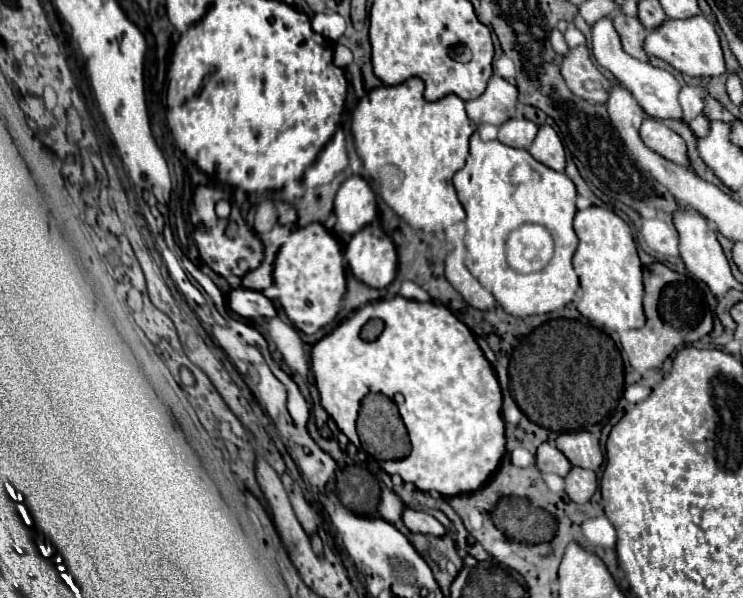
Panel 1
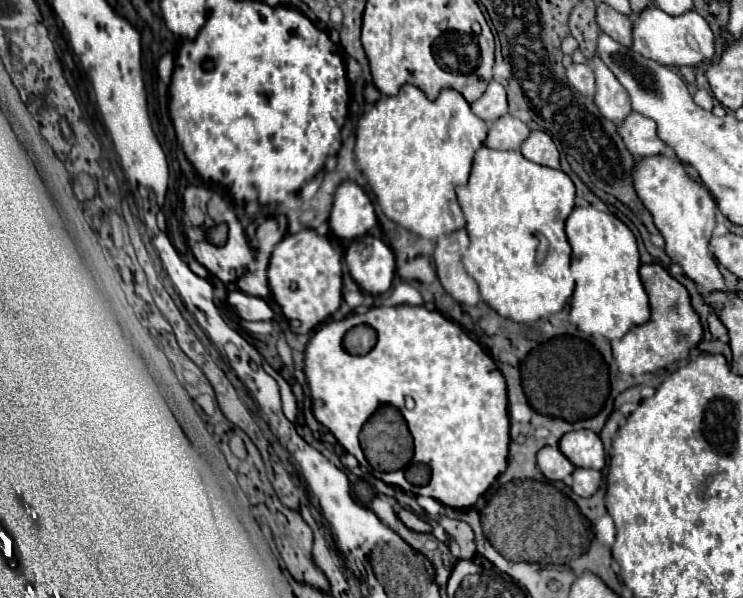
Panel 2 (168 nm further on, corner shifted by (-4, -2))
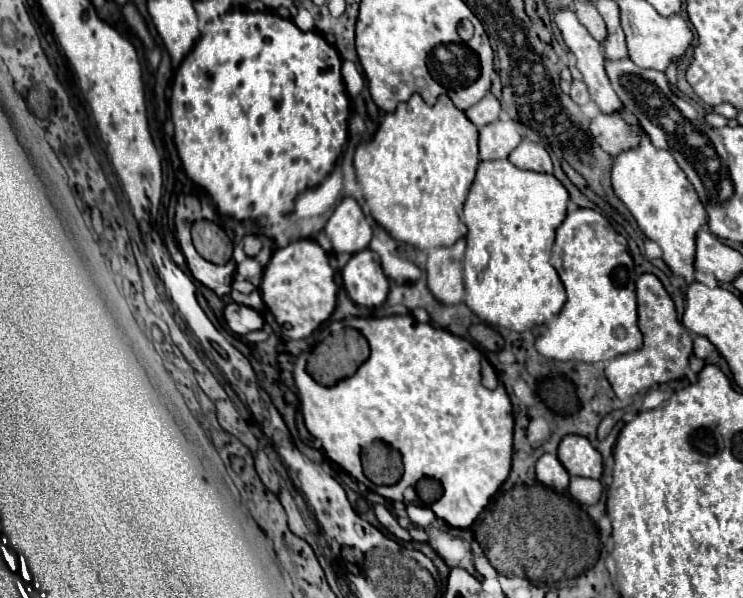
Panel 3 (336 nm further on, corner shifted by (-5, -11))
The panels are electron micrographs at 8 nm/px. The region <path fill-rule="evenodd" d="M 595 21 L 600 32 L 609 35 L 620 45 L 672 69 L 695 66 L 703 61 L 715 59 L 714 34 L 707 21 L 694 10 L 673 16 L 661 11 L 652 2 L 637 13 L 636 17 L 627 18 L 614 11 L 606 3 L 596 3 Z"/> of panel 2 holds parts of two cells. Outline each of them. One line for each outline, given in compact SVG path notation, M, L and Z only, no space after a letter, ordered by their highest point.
M654 2L649 3L641 12L633 17L632 44L630 50L637 54L657 61L672 69L681 66L695 66L703 61L715 59L716 49L714 34L707 21L694 10L682 15L669 15L658 9Z
M596 3L595 21L600 32L609 35L620 45L631 47L633 18L624 17L606 3Z

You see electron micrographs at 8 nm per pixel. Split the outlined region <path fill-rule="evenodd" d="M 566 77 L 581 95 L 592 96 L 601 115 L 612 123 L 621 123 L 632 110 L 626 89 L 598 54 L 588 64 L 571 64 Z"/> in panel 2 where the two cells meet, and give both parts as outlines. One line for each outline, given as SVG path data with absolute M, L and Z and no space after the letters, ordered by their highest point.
M598 54L589 62L595 74L595 93L592 98L602 116L612 123L621 123L632 110L629 95Z
M571 64L566 70L566 77L570 86L583 96L594 96L595 74L592 66L588 64Z

